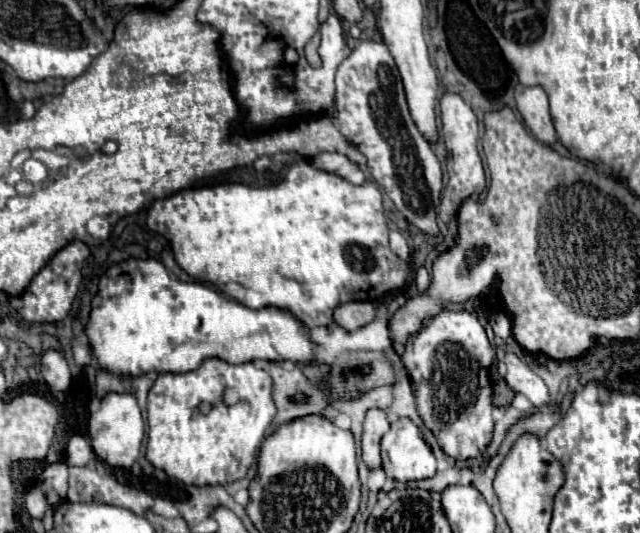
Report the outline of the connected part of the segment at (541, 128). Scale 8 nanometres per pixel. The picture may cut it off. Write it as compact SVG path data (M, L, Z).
M517 84L515 90L515 102L517 110L521 112L525 126L533 132L533 136L545 144L557 142L555 126L551 122L549 114L549 102L547 94L543 92L541 86L521 86Z

